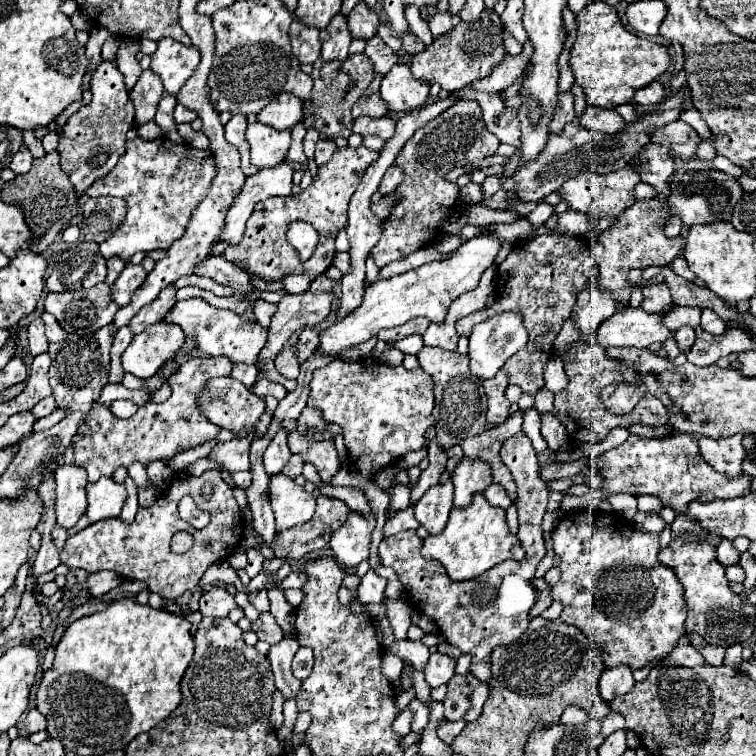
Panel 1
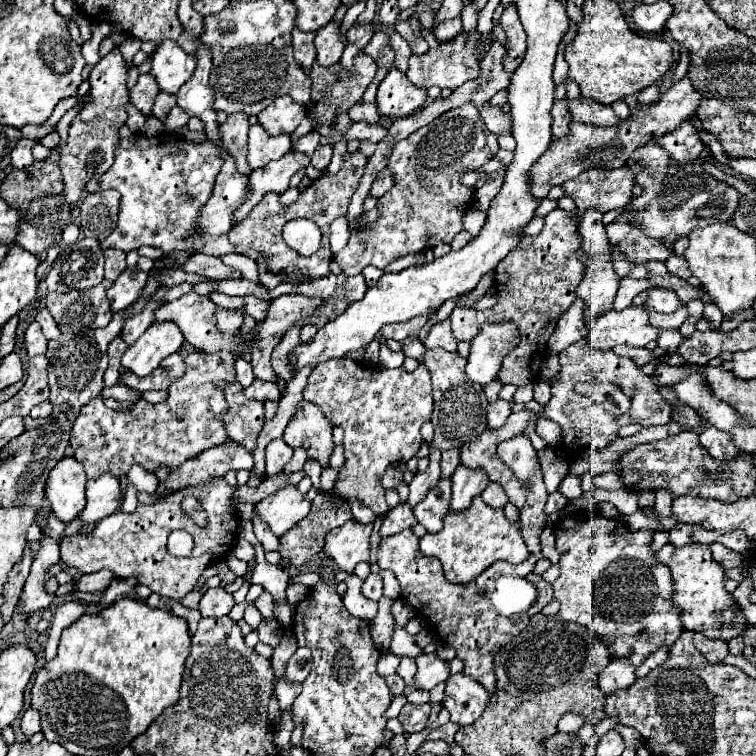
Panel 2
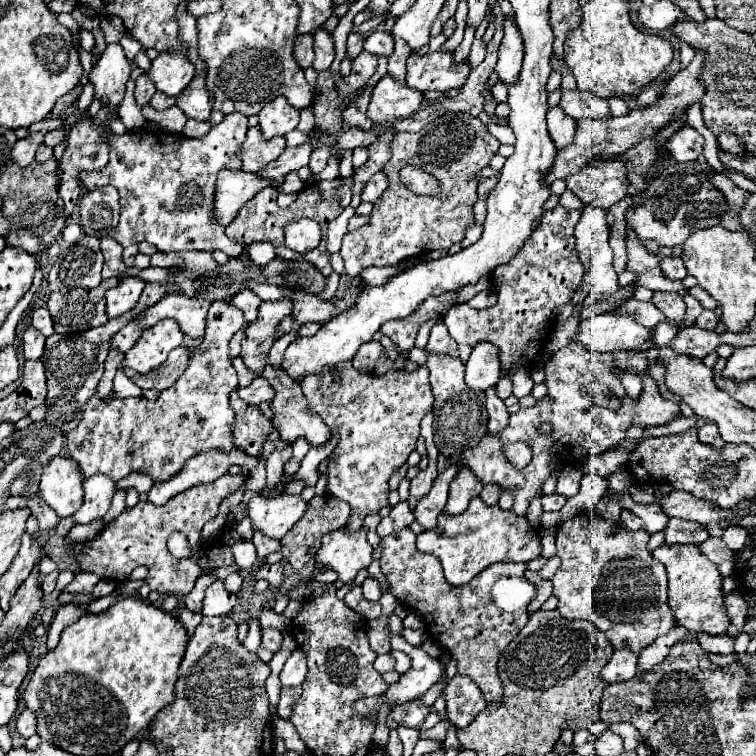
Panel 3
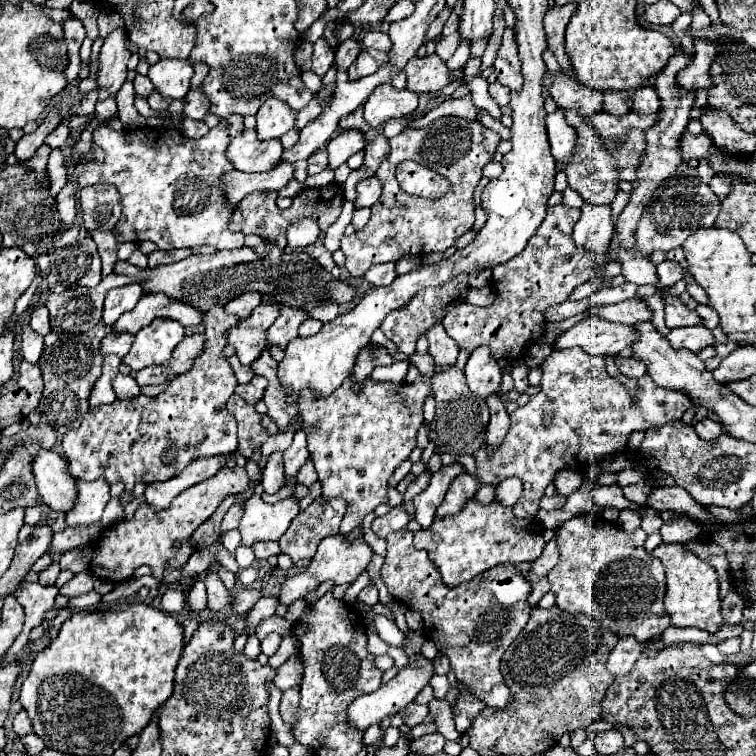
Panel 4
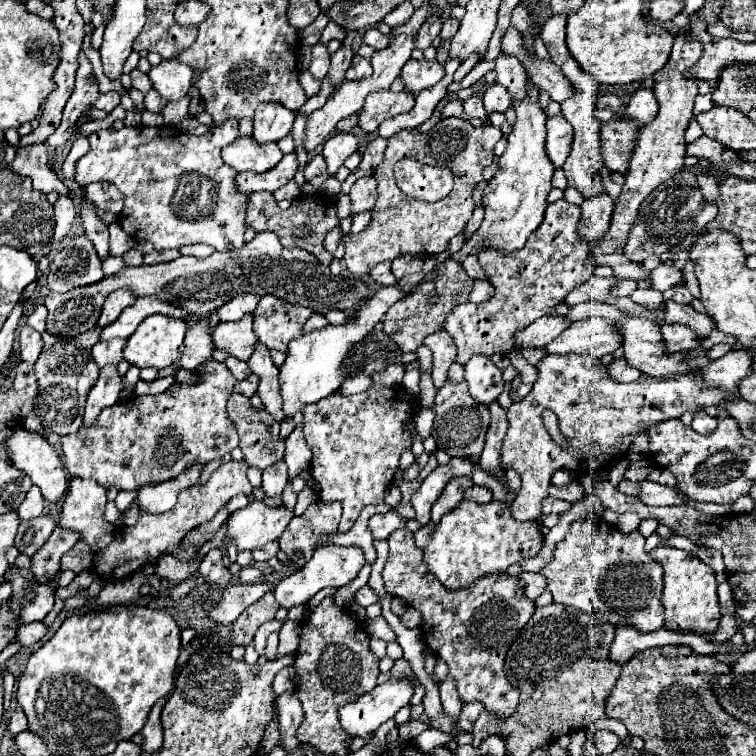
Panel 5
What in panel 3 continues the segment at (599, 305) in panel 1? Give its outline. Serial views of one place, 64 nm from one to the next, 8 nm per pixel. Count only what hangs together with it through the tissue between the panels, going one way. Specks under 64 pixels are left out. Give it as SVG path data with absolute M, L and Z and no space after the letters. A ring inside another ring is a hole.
M584 206L582 208L582 218L574 228L576 236L576 250L580 252L582 262L586 264L586 278L582 284L582 290L590 298L604 298L612 292L618 290L618 276L612 268L612 248L608 246L608 236L610 236L610 224L606 220L606 210L594 208L594 206Z

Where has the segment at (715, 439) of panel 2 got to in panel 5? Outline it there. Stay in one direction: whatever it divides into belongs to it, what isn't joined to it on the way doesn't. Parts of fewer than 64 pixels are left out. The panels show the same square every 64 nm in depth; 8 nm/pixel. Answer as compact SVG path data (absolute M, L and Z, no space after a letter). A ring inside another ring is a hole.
M700 406L700 408L694 412L692 428L694 428L696 432L708 434L708 432L712 432L712 430L716 428L716 424L718 424L718 420L716 420L716 418L710 418L710 416L706 414L706 406Z

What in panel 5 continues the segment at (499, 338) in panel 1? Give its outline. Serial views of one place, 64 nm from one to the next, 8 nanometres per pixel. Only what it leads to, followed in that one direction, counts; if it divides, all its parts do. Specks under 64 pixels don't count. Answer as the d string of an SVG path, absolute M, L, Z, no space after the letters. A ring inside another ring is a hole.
M472 356L472 360L466 362L466 382L470 386L470 396L490 406L498 400L498 396L504 392L504 380L502 370L494 366L494 362L488 356Z

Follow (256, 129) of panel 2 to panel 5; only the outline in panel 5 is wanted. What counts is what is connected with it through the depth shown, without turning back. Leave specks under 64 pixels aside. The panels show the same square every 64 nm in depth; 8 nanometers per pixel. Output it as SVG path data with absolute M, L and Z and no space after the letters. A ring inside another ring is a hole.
M252 136L236 138L232 144L228 144L222 150L224 164L234 168L236 172L244 172L244 170L258 174L268 172L282 160L282 156L284 154L280 152L276 142L268 142L260 146L252 142Z

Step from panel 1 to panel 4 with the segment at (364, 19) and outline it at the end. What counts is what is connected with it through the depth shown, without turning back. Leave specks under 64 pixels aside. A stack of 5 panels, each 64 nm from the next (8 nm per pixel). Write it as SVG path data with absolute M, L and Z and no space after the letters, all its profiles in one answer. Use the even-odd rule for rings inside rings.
M346 40L338 46L336 56L334 56L334 66L336 70L348 70L348 66L356 60L356 56L360 54L360 46L356 40Z

